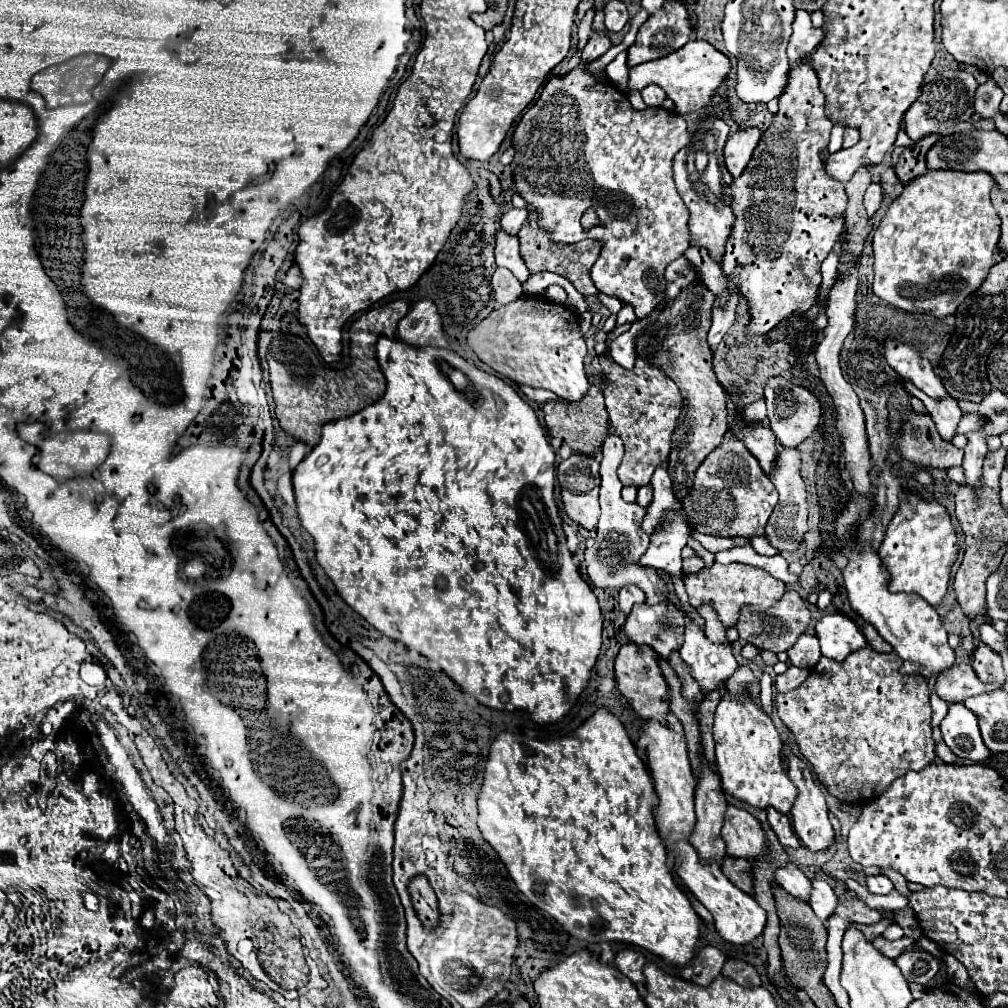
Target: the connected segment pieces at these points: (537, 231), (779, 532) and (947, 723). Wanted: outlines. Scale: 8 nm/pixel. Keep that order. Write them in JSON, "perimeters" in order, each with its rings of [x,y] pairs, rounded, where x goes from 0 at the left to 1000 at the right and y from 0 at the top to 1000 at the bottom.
{"perimeters":[[[[525,212],[525,216],[521,218],[517,230],[515,230],[515,240],[517,240],[517,254],[523,262],[523,266],[527,268],[527,272],[531,270],[551,270],[551,272],[557,272],[561,274],[578,294],[582,292],[592,292],[592,286],[584,274],[584,266],[590,262],[594,250],[596,250],[596,242],[592,238],[578,238],[578,240],[572,240],[572,242],[553,242],[549,240],[543,232],[539,232],[539,228],[535,226],[533,222],[533,216],[531,212]]],[[[773,442],[773,452],[769,454],[769,464],[765,466],[763,476],[773,488],[773,498],[759,522],[759,532],[773,546],[789,546],[801,528],[801,484],[795,474],[795,446]]],[[[941,698],[941,706],[934,716],[936,736],[953,752],[961,756],[975,756],[981,750],[973,734],[969,710],[957,698]]]]}

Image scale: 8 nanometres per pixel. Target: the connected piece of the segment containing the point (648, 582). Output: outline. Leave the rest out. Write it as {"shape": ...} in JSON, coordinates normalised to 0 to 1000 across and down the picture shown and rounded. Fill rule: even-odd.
{"shape":[[[604,425],[598,442],[596,442],[596,486],[594,486],[594,520],[590,526],[588,538],[580,544],[580,558],[582,558],[582,569],[586,577],[592,583],[618,583],[624,579],[632,579],[640,591],[642,599],[668,599],[666,595],[666,579],[660,575],[660,569],[646,562],[636,562],[634,554],[640,550],[644,542],[644,532],[638,528],[638,512],[640,504],[636,504],[632,498],[620,498],[616,494],[616,476],[612,474],[612,462],[618,454],[618,437],[614,437],[614,431],[610,425]]]}

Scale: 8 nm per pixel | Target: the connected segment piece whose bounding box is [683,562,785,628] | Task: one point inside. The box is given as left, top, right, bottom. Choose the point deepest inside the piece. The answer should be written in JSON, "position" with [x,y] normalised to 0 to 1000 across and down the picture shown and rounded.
{"position":[722,583]}

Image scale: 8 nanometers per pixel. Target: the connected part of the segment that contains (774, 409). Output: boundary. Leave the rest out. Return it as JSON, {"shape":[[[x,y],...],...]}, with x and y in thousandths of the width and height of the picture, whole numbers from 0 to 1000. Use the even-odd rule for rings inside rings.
{"shape":[[[769,373],[769,375],[763,375],[759,383],[759,399],[761,399],[765,427],[769,429],[771,437],[777,442],[793,442],[799,435],[803,435],[811,427],[811,421],[814,417],[814,401],[805,387],[791,383],[781,375]]]}

